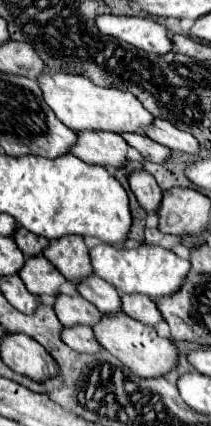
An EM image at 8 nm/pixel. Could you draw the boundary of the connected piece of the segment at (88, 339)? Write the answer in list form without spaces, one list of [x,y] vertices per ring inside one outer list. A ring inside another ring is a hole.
[[[87,326],[65,328],[65,330],[61,332],[61,336],[63,336],[63,342],[65,342],[67,346],[71,346],[73,350],[77,350],[77,352],[95,354],[95,352],[101,350],[101,346],[99,346],[99,342],[97,342],[93,330],[87,328]]]

